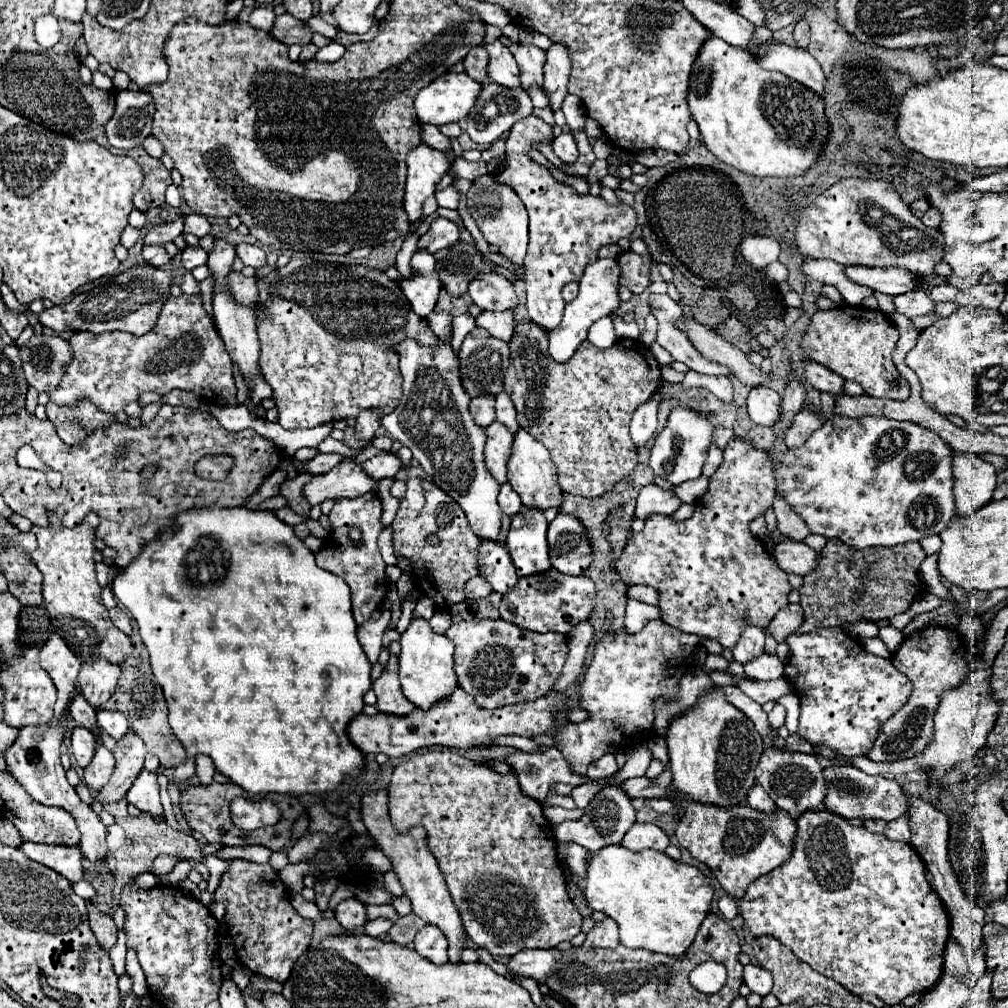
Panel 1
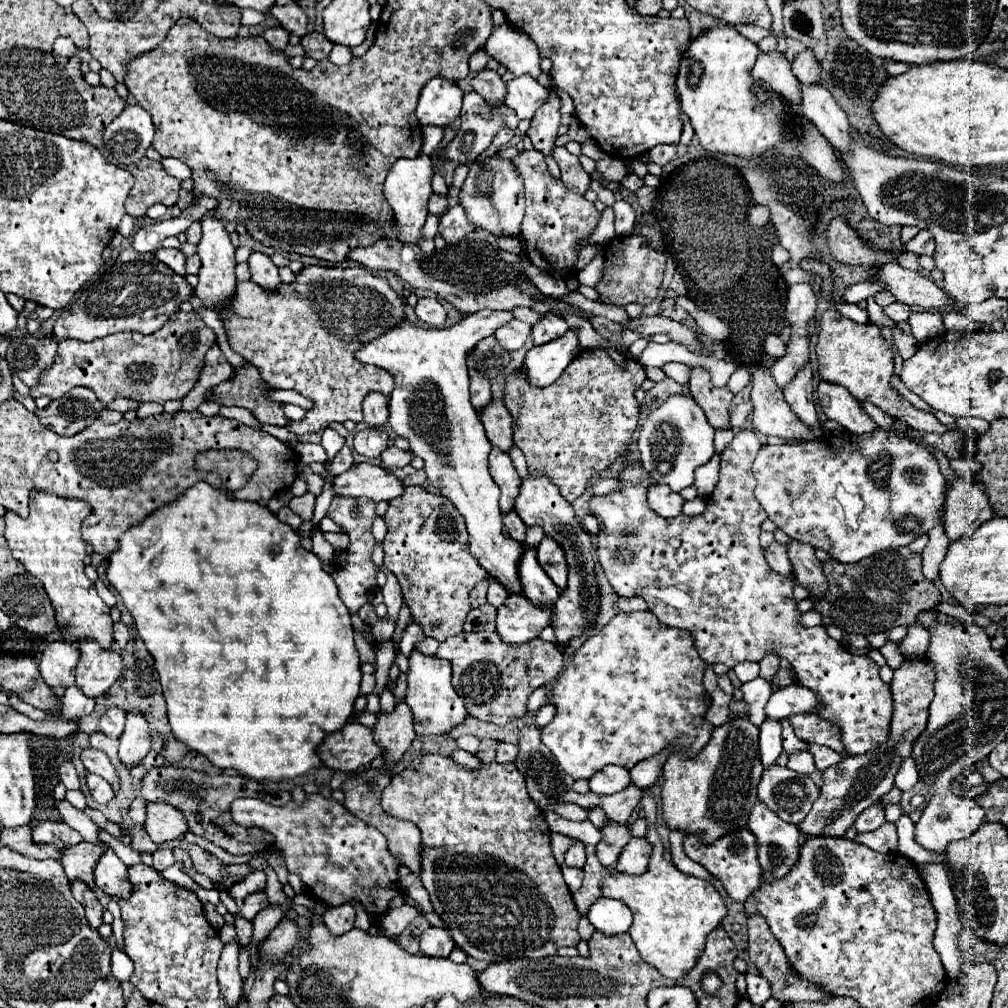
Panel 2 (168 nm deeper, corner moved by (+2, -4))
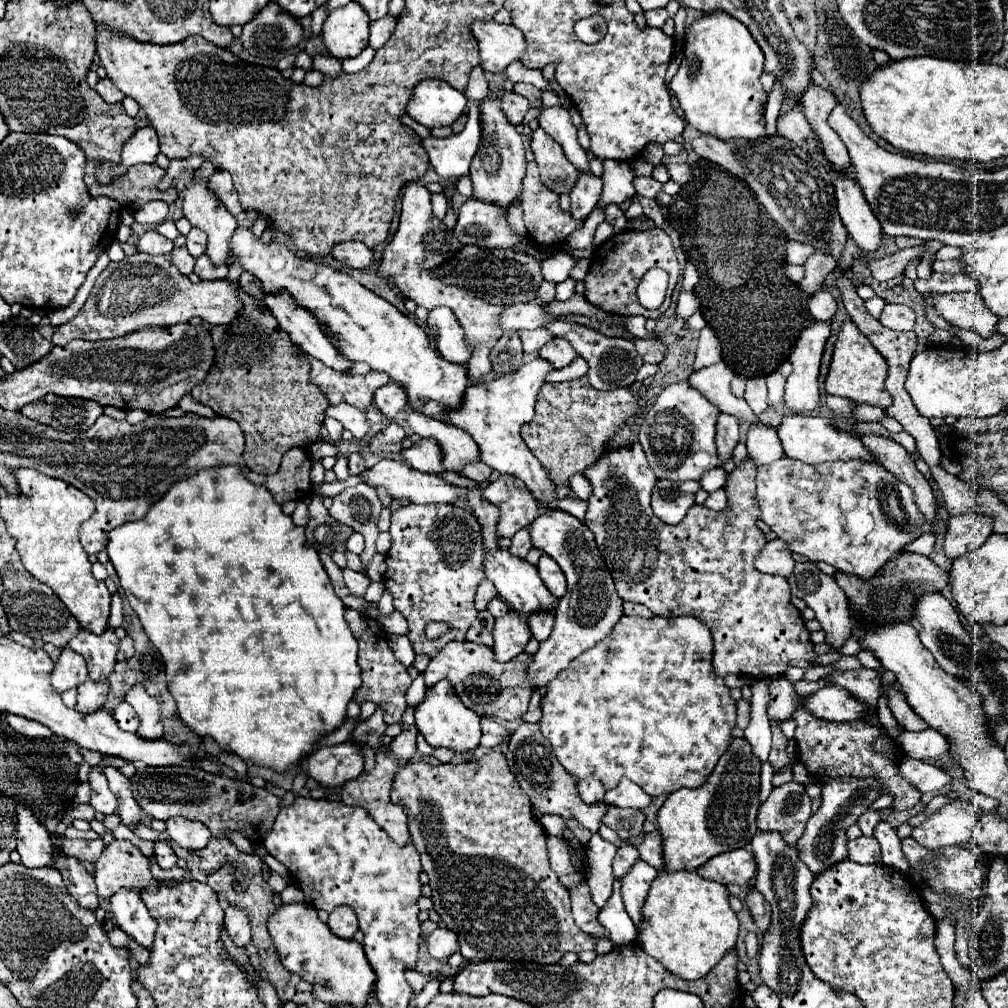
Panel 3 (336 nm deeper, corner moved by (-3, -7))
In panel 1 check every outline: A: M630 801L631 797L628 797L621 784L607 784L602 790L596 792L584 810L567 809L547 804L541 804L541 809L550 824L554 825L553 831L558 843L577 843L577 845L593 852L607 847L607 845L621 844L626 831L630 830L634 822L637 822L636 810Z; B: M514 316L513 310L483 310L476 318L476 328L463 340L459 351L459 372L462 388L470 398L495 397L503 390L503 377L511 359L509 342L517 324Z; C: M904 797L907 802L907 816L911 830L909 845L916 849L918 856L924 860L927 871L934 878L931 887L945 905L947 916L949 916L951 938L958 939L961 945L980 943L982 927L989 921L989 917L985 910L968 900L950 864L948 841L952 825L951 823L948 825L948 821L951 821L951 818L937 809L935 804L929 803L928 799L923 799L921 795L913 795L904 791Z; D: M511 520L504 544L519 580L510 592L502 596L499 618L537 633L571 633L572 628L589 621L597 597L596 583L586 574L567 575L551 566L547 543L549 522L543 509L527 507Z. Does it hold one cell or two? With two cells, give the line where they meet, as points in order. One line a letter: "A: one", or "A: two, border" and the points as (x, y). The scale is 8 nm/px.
A: two, border (583, 810), (582, 814), (576, 819), (563, 820), (554, 825)
B: two, border (477, 326), (481, 326), (489, 334), (508, 342)
C: one
D: two, border (550, 565), (546, 570), (519, 578)

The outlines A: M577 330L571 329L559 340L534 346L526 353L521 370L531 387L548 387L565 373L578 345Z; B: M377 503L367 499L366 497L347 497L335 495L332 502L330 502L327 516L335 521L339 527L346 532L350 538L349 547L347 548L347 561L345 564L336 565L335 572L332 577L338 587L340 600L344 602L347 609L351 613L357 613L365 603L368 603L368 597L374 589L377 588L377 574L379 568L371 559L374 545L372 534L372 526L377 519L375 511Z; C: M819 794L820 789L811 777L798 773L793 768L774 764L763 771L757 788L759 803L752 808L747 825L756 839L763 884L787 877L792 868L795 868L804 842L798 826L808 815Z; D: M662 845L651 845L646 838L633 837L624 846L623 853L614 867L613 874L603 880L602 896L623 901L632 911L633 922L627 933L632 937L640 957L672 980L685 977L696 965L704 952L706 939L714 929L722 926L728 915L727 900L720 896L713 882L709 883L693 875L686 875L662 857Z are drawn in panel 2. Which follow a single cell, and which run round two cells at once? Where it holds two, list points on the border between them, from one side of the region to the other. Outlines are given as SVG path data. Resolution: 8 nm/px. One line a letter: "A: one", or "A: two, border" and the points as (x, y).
A: one
B: one
C: two, border (759, 802), (763, 803), (782, 820), (797, 826)
D: two, border (652, 845), (648, 866), (642, 874), (626, 875), (615, 872)

